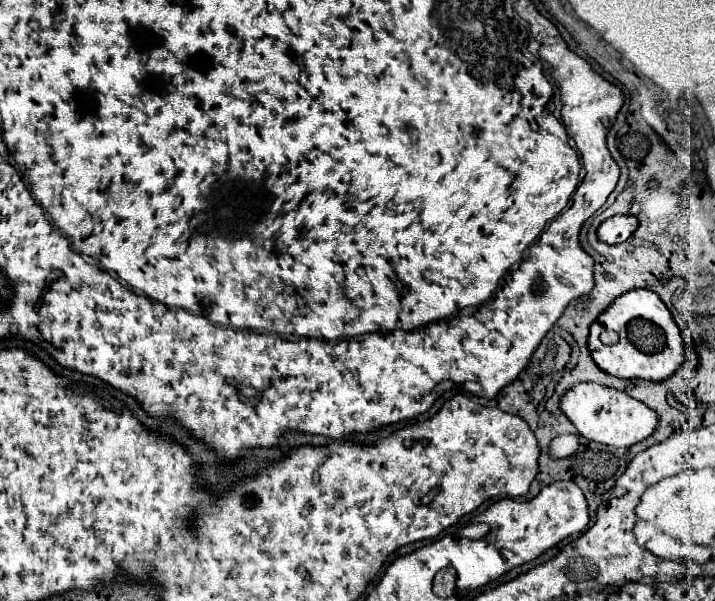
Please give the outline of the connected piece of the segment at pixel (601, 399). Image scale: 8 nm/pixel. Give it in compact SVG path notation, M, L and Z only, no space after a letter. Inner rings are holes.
M577 384L561 398L563 414L573 422L581 436L587 440L615 446L615 448L629 448L657 430L659 416L655 410L645 406L631 396L617 392L613 388L605 388L599 384Z

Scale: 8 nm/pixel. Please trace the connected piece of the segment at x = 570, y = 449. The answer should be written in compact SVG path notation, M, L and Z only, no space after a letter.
M567 434L567 436L555 438L555 442L549 448L553 456L571 456L577 452L577 446L579 446L579 438L573 434Z

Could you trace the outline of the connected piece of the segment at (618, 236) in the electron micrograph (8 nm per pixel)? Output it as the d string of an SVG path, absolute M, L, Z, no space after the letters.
M617 214L617 216L607 218L599 226L597 234L599 234L599 240L605 242L605 244L619 244L619 242L625 242L635 232L637 226L639 226L639 222L637 222L635 216Z

